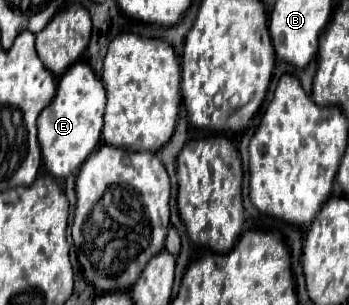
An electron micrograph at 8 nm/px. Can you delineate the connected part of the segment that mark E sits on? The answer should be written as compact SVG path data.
M85 62L71 64L57 80L57 94L43 108L39 126L39 144L43 154L43 166L53 178L65 178L75 172L87 156L99 146L103 112L107 104L107 92L99 76Z

